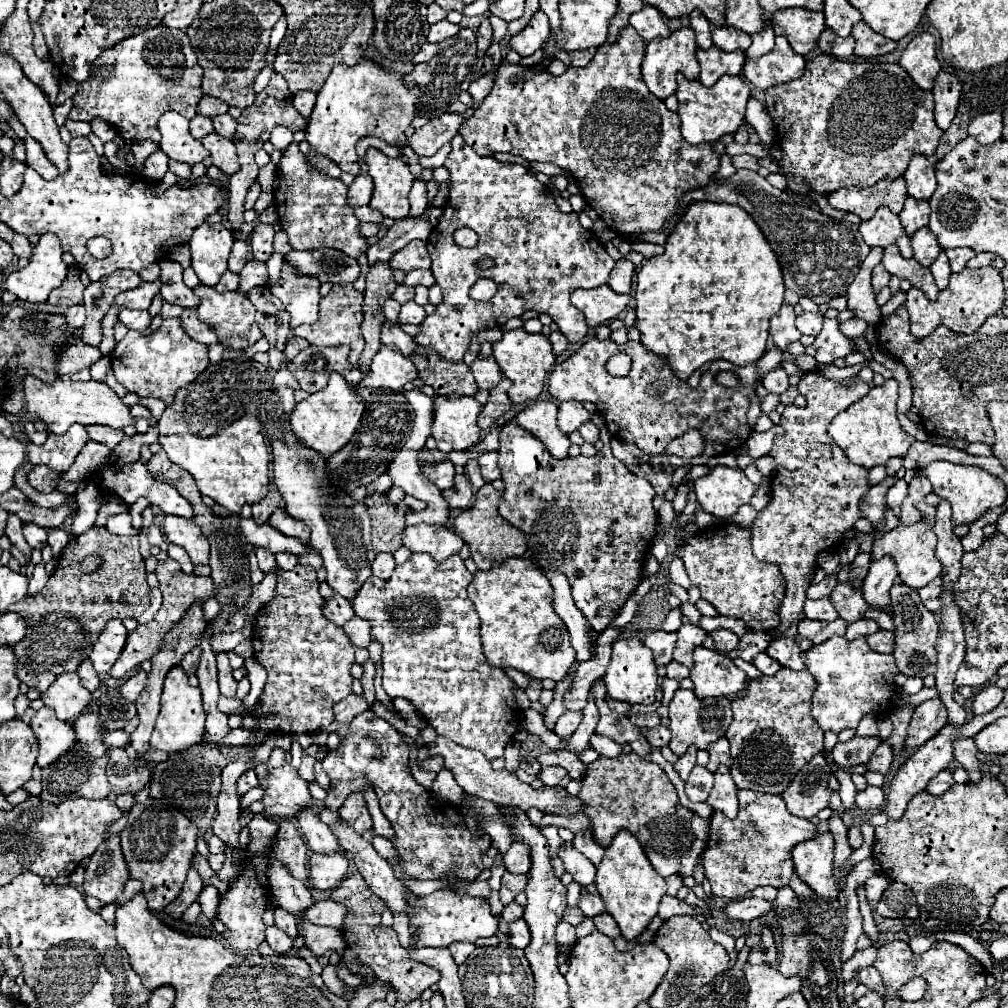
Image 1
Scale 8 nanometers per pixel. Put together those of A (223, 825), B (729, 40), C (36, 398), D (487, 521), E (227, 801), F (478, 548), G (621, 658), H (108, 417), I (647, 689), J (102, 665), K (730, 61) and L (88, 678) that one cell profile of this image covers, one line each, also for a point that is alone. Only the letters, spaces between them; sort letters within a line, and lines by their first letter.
A E
B
C H
D F
G I
J
K
L

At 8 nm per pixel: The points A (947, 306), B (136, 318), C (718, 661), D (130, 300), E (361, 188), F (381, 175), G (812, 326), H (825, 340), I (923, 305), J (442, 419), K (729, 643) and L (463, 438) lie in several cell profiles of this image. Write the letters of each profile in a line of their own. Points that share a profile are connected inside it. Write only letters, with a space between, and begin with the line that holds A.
A I
B
C
D
E
F
G
H
J L
K

